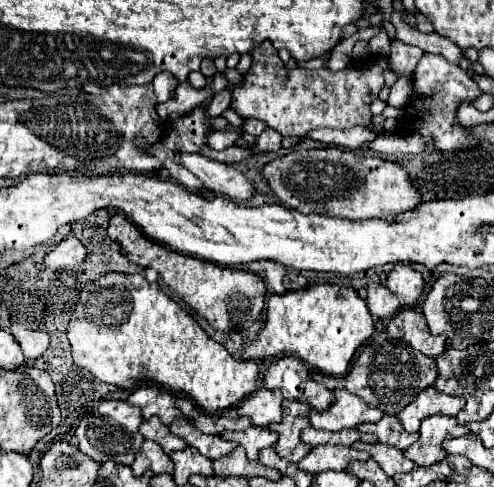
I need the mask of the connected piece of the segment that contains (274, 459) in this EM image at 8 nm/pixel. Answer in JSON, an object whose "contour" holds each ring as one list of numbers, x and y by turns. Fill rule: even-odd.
{"contour":[[261,449,261,451,259,451,259,461,261,461,263,465,267,465,267,467,277,467,277,465,281,465,281,457,279,457,273,449]]}

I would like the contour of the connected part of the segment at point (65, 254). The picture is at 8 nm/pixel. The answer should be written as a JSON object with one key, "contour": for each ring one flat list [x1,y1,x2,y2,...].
{"contour":[[69,235,63,241,59,241,47,255,45,265,51,269,65,269,65,267,77,267,85,261,85,245]]}

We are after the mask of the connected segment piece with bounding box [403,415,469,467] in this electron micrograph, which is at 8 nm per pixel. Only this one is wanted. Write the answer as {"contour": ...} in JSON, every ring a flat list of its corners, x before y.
{"contour":[[431,415,421,421,419,429,419,439,405,449,405,457,413,461,419,467,429,467,437,461,441,461,447,453,443,451,441,443,445,439,453,439,459,435,467,435,469,429,459,425,455,417,445,417,445,415]]}

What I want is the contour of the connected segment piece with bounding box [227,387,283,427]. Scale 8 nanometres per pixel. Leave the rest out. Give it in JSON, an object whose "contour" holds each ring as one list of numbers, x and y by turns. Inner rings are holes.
{"contour":[[261,387,255,393,251,393,251,399,227,411,231,411,235,417,249,417,251,425,267,427,269,423,281,421,281,401,283,395,279,391,267,391,265,387]]}

